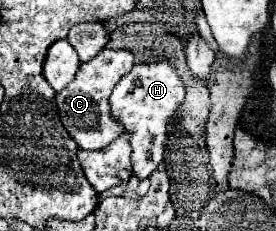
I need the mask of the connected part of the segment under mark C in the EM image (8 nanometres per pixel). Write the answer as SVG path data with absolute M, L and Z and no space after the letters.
M103 49L91 61L81 63L75 79L63 91L57 93L55 101L57 101L61 123L65 125L65 129L69 131L69 135L77 141L81 149L89 149L89 151L105 149L113 139L117 139L123 133L121 125L117 125L117 121L113 121L111 117L109 93L113 91L117 81L125 73L129 73L129 69L133 69L133 65L135 63L133 63L131 51Z

